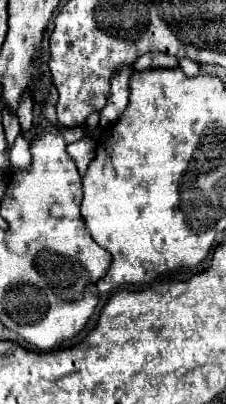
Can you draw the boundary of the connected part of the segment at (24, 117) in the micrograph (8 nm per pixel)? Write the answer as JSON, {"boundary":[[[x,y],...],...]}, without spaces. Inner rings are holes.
{"boundary":[[[28,94],[22,98],[16,116],[18,116],[18,122],[20,122],[22,134],[26,134],[30,130],[30,126],[32,126],[32,100],[30,100]]]}

